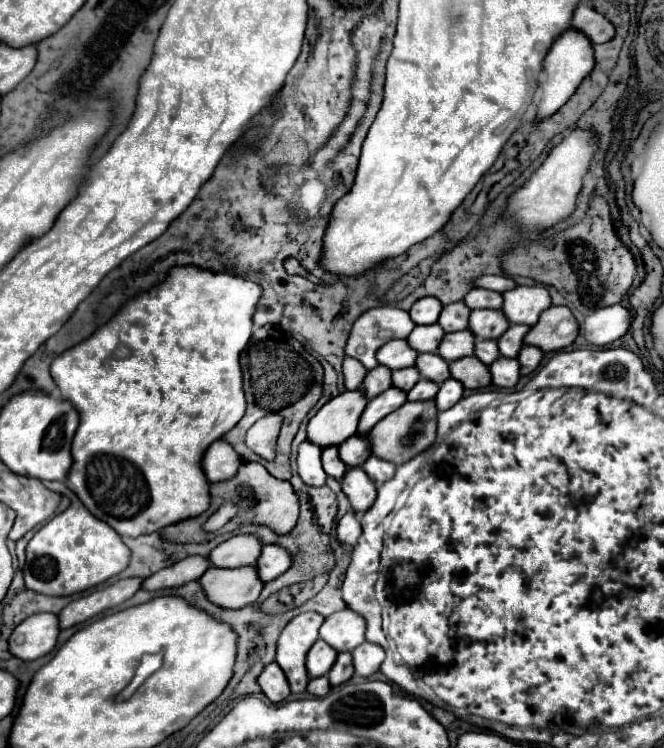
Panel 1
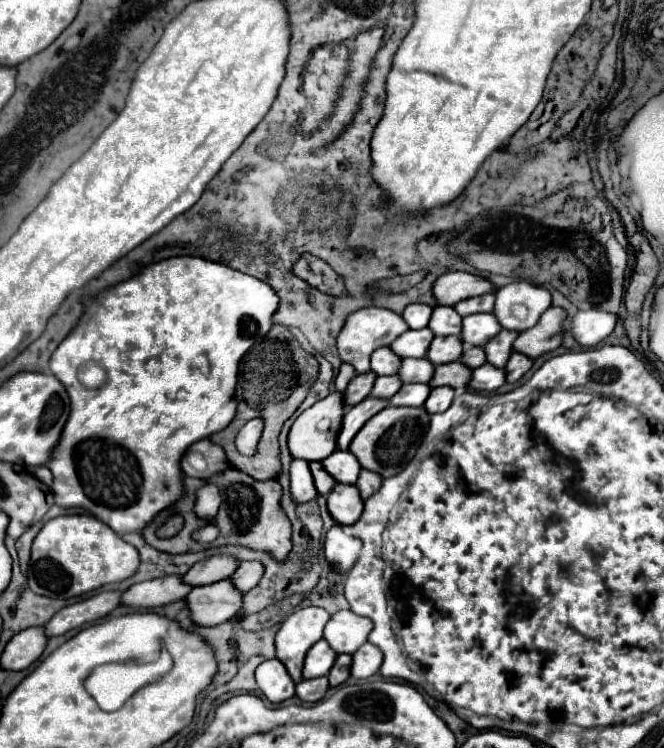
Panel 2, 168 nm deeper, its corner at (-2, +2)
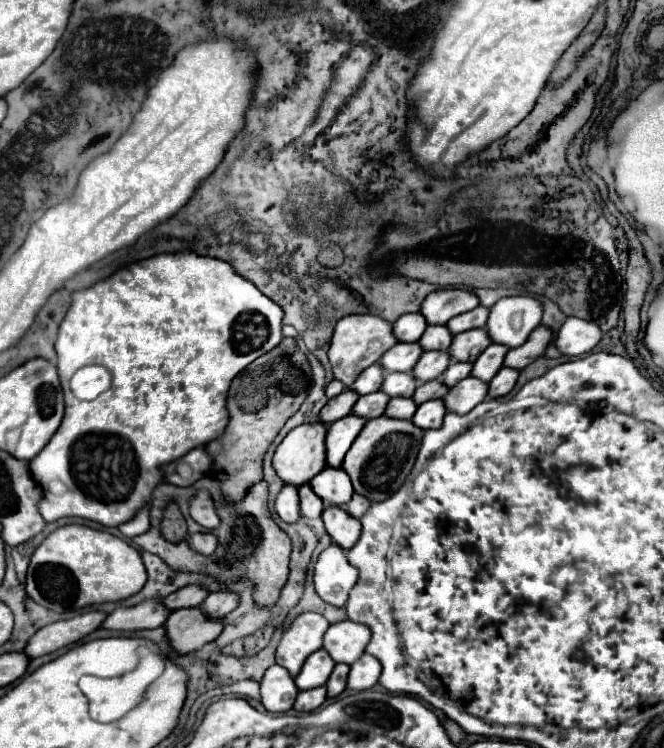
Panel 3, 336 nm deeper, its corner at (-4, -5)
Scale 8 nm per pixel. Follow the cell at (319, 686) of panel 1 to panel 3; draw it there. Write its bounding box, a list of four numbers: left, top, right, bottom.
[294,686,326,712]

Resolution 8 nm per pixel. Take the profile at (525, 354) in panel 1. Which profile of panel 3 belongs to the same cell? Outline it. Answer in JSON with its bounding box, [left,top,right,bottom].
[490,366,518,398]

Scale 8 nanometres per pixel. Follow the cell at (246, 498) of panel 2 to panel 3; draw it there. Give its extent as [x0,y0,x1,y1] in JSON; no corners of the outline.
[134,478,290,606]

